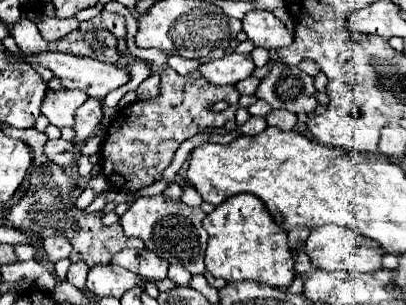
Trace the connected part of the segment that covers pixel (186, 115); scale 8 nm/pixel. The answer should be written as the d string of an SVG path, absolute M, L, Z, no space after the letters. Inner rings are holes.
M167 67L161 71L159 89L159 95L153 99L121 107L111 121L107 137L103 139L99 153L101 173L115 189L121 189L127 195L133 195L139 189L159 181L185 139L203 133L209 127L223 127L235 117L235 111L239 109L239 91L235 85L211 85L201 75L197 75L197 71L179 75ZM215 101L229 101L229 107L223 113L213 113L207 107Z

